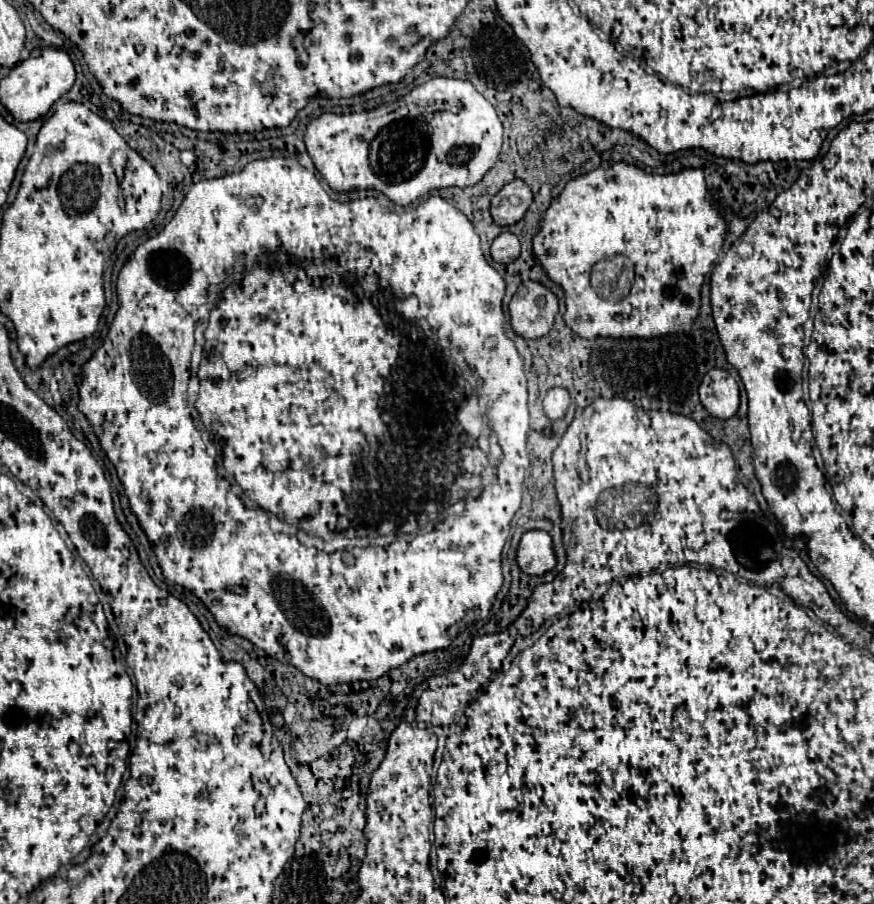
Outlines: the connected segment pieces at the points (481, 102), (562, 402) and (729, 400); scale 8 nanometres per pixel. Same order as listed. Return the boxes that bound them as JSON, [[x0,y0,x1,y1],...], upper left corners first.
[[305,78,503,206],[543,388,571,420],[699,368,739,420]]

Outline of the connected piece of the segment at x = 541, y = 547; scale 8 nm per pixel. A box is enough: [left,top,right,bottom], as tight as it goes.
[517,530,555,576]

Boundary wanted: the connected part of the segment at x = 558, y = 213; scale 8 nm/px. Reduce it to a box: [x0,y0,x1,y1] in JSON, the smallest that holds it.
[533,162,727,340]

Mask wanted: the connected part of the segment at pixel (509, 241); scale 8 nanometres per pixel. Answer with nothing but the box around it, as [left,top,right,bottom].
[491,232,519,264]

